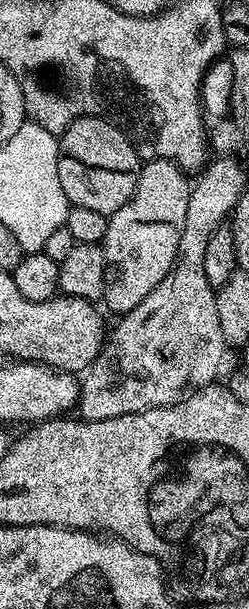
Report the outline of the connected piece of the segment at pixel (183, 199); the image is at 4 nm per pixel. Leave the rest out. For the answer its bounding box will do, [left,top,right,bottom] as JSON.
[105,158,191,316]

